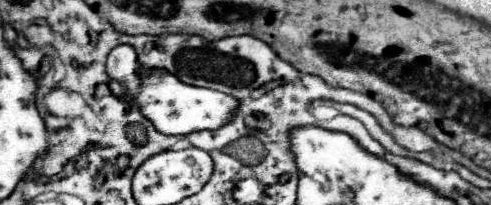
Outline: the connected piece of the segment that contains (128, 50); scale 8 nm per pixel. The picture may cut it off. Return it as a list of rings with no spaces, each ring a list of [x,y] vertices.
[[[117,45],[107,57],[107,73],[109,77],[125,83],[127,93],[135,97],[143,115],[153,121],[157,131],[165,135],[187,135],[205,129],[216,130],[226,124],[238,108],[238,100],[231,95],[185,85],[175,79],[175,75],[169,75],[165,71],[153,71],[149,77],[139,77],[139,63],[135,57],[137,55],[133,47]]]

